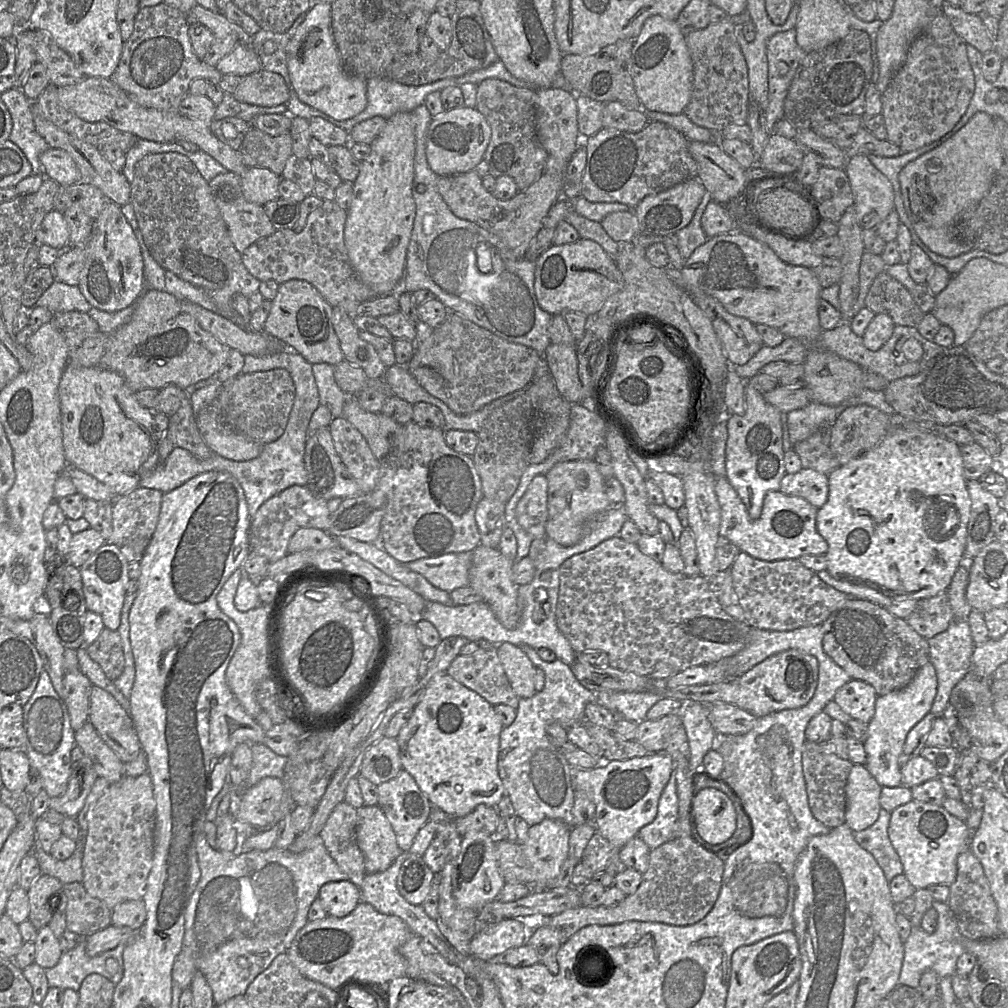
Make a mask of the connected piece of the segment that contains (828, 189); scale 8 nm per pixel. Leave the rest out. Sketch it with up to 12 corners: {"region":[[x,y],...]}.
{"region":[[821,166],[798,187],[816,216],[838,223],[854,197],[844,169]]}

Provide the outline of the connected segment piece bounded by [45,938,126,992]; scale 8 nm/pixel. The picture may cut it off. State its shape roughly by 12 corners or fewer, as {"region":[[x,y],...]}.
{"region":[[86,938],[46,968],[50,987],[79,991],[91,974],[112,979],[109,959],[123,965],[126,945],[95,957],[86,954]]}

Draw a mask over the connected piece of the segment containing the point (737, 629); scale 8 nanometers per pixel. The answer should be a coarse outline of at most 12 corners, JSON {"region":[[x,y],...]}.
{"region":[[619,534],[559,568],[576,654],[637,675],[732,657],[714,582]]}

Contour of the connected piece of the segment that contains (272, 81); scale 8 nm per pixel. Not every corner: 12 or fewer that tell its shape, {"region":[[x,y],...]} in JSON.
{"region":[[263,69],[242,76],[232,94],[262,107],[286,104],[283,77]]}

